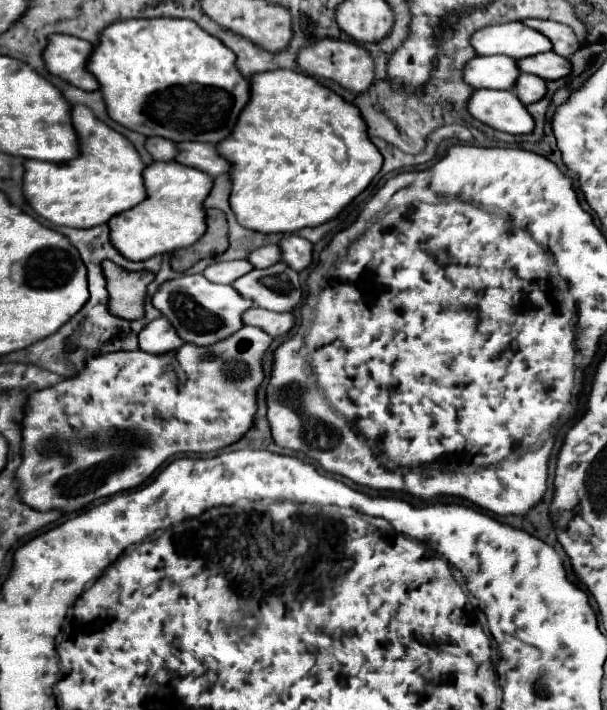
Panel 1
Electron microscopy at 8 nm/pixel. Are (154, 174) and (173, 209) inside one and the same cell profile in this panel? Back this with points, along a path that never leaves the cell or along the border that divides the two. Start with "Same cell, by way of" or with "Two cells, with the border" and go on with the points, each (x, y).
Same cell, by way of (158, 202)

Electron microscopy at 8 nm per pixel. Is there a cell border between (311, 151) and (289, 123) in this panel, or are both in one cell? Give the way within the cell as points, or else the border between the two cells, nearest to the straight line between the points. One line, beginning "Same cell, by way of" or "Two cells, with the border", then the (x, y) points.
Same cell, by way of (312, 142), (302, 135)

